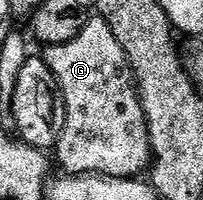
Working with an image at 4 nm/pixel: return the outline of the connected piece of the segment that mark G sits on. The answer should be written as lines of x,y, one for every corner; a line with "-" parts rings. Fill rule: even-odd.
89,16
82,31
78,31
78,35
70,39
70,43
47,46
42,56
46,67
52,72
52,79
62,102
60,137
56,140
54,150
55,164
57,161
64,168
61,170
68,175
101,173
103,177
135,178
143,174
140,172
149,168
152,159
148,128
127,57
106,22
100,16

